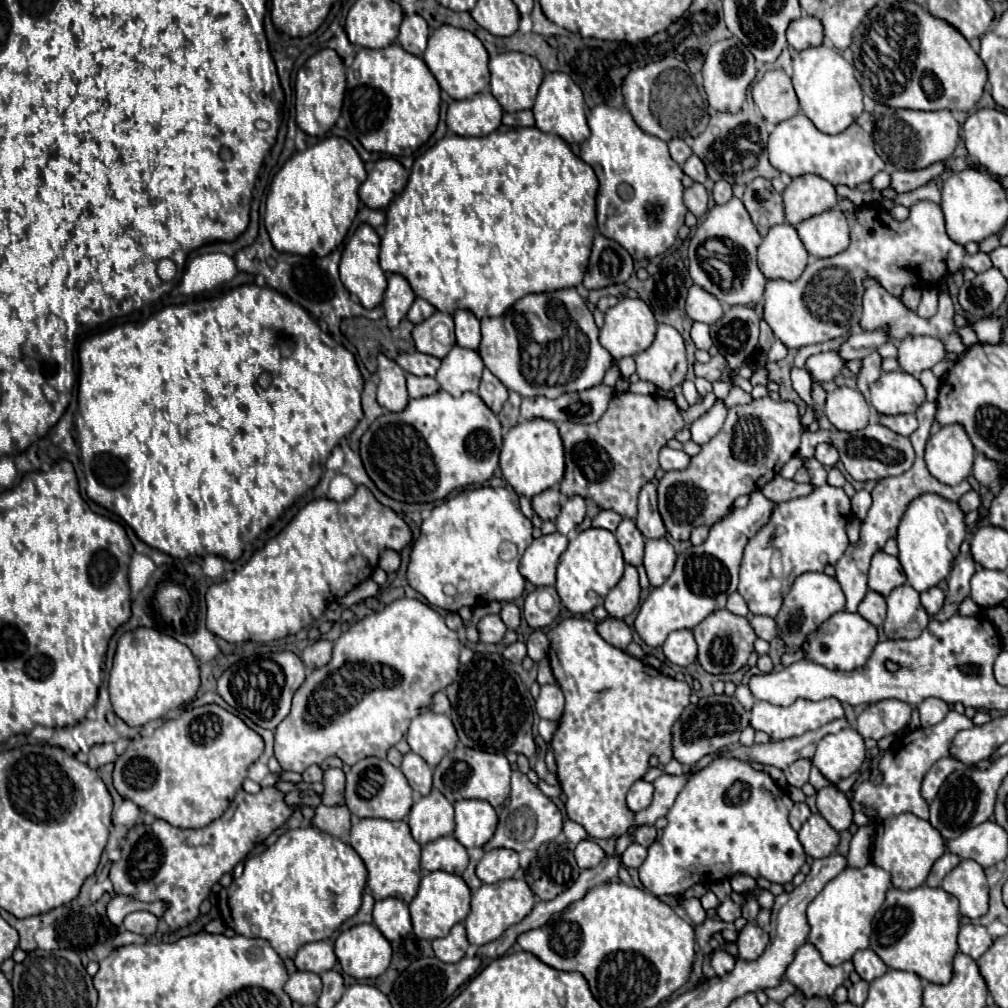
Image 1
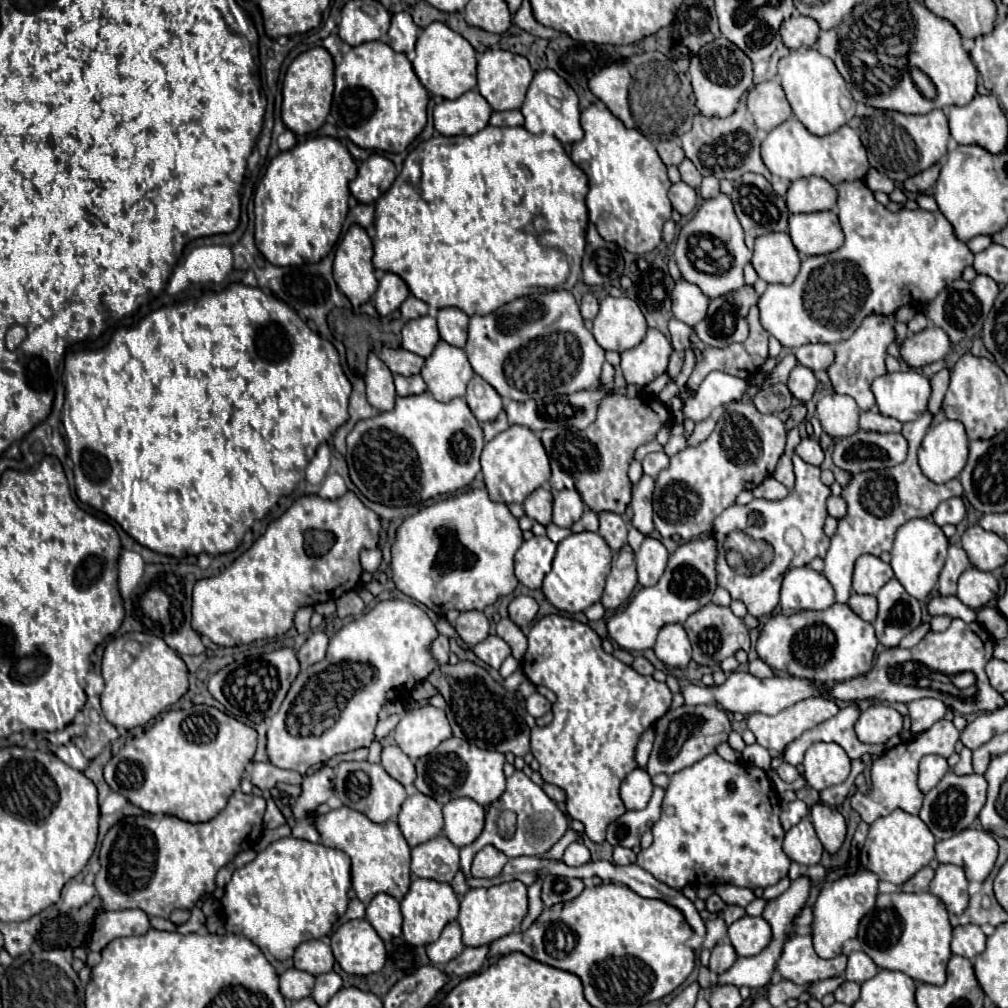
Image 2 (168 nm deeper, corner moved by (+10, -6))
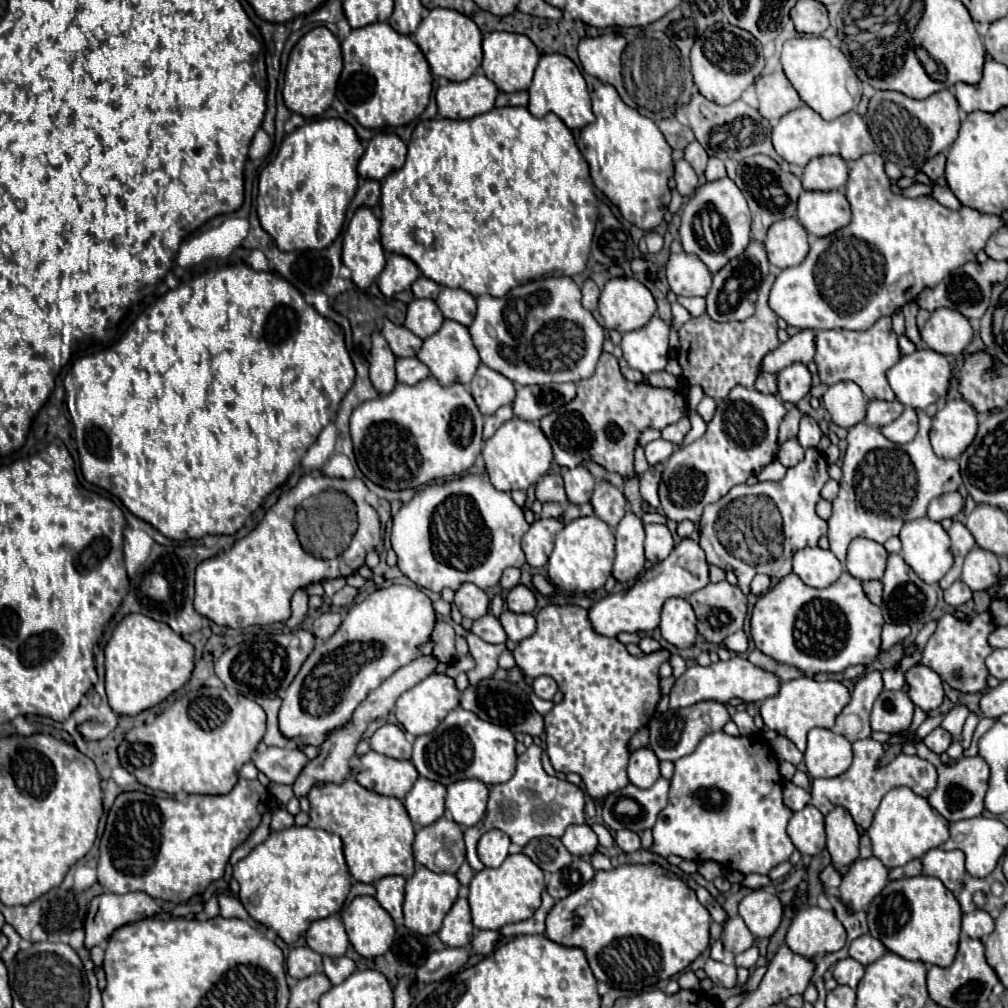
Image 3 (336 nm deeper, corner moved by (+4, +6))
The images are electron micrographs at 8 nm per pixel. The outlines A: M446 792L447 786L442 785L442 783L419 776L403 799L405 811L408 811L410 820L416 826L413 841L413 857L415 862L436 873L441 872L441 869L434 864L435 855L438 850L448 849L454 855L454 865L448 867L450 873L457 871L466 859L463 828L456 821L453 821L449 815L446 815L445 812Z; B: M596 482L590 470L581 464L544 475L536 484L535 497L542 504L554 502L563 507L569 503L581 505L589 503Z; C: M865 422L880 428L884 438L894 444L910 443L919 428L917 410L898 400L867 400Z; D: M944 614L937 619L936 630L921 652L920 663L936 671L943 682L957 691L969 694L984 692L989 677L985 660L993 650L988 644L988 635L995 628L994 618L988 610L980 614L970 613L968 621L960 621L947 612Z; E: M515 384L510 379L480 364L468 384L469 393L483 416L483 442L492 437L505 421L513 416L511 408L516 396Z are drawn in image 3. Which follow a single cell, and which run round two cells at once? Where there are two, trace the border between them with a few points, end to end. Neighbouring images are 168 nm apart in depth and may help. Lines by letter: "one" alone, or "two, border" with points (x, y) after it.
A: two, border (445, 815), (440, 816), (430, 824), (418, 825), (416, 827)
B: two, border (559, 472), (562, 477), (565, 495), (569, 502)
C: two, border (905, 406), (897, 418), (880, 428)
D: one
E: two, border (510, 406), (502, 406), (483, 416)

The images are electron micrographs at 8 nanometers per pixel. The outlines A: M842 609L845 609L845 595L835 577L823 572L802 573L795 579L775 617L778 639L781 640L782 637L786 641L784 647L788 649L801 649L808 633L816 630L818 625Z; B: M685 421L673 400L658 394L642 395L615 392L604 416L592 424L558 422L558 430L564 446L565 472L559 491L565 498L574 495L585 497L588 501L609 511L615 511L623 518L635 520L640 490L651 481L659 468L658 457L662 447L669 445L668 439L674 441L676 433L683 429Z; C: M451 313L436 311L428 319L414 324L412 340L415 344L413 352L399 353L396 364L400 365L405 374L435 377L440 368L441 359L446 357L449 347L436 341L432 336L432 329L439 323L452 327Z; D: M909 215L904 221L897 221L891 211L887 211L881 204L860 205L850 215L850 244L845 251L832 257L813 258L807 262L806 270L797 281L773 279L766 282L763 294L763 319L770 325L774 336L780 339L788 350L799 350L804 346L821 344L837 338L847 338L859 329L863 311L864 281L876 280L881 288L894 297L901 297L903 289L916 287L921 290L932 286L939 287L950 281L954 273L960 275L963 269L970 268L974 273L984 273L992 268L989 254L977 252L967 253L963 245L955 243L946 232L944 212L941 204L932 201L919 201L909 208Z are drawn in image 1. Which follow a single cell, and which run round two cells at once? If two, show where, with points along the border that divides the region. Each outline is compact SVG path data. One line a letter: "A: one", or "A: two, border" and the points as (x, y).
A: one
B: one
C: two, border (415, 350), (432, 354), (440, 360)
D: one

